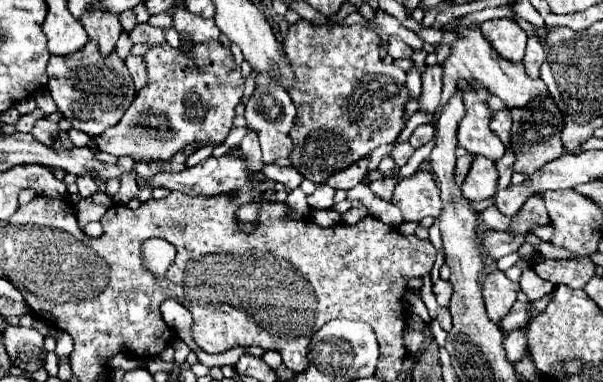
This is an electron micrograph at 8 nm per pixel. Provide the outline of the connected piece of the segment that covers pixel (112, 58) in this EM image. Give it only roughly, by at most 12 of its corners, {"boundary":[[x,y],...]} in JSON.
{"boundary":[[116,51],[50,57],[48,91],[98,137],[136,95]]}

